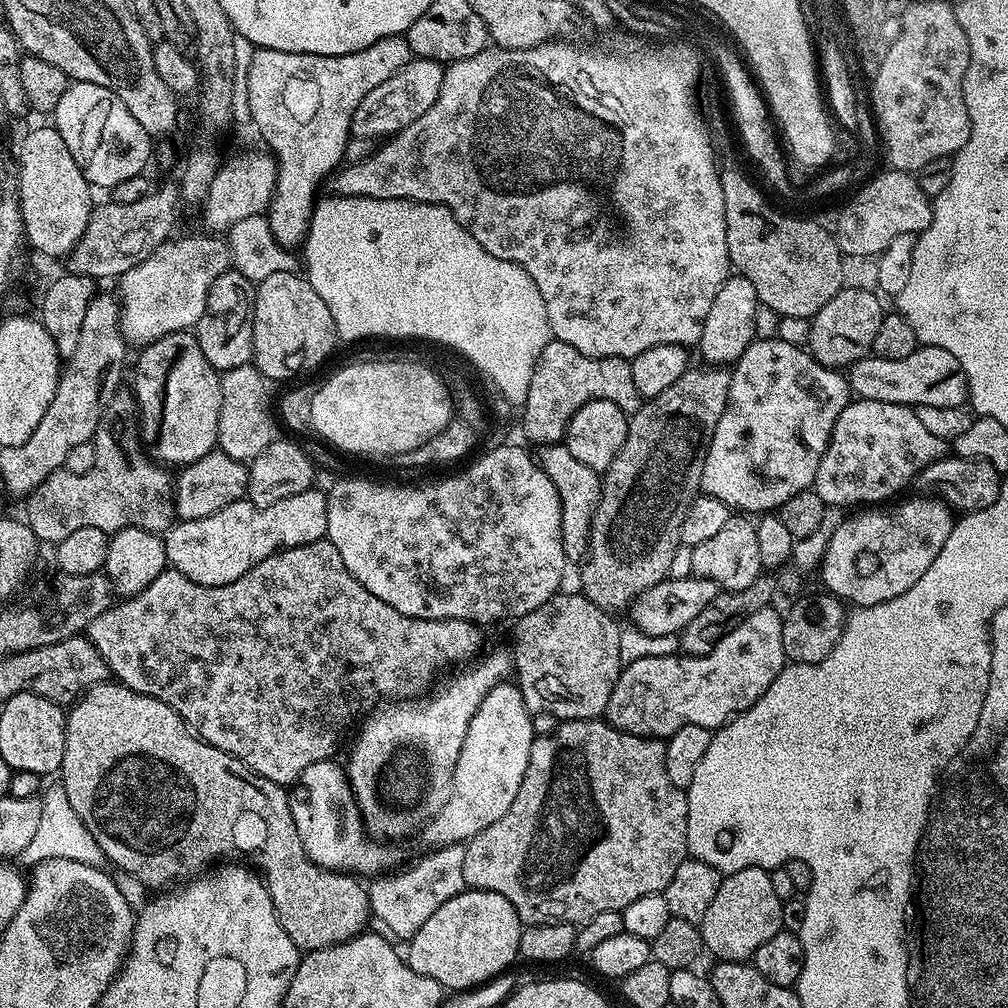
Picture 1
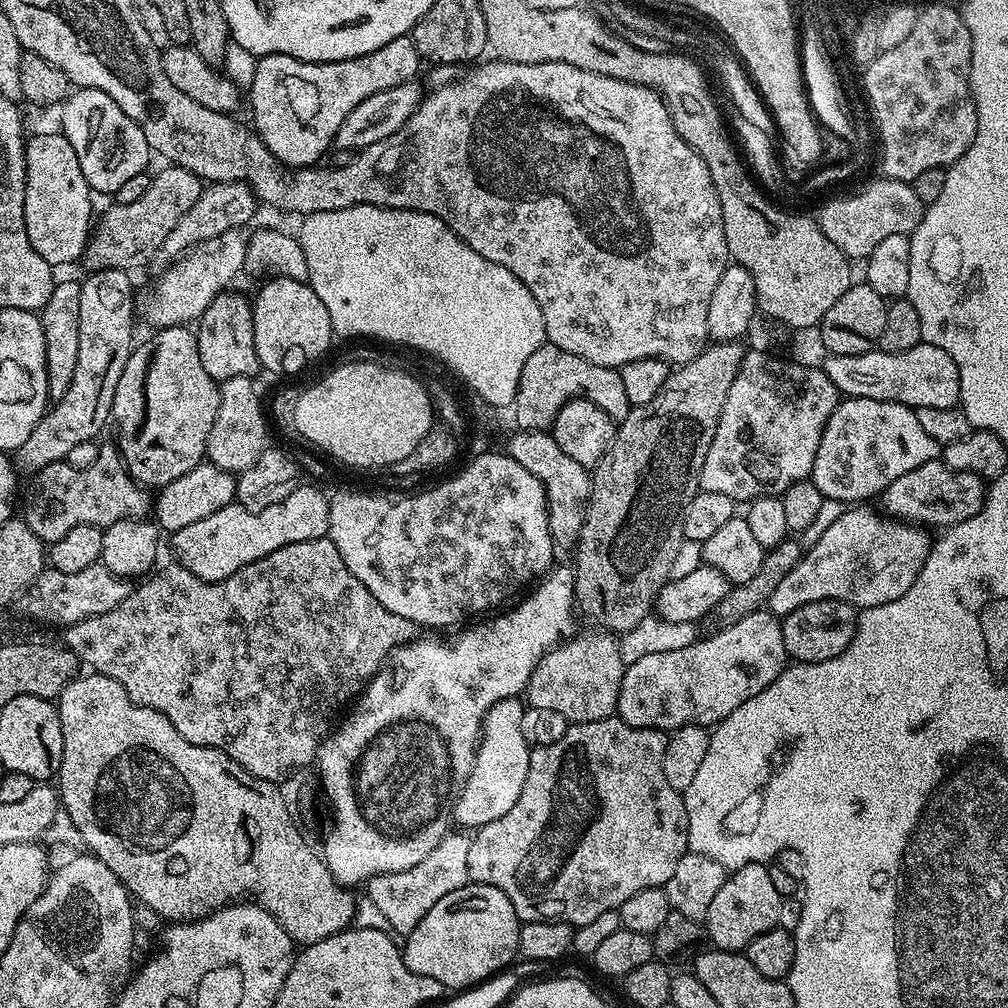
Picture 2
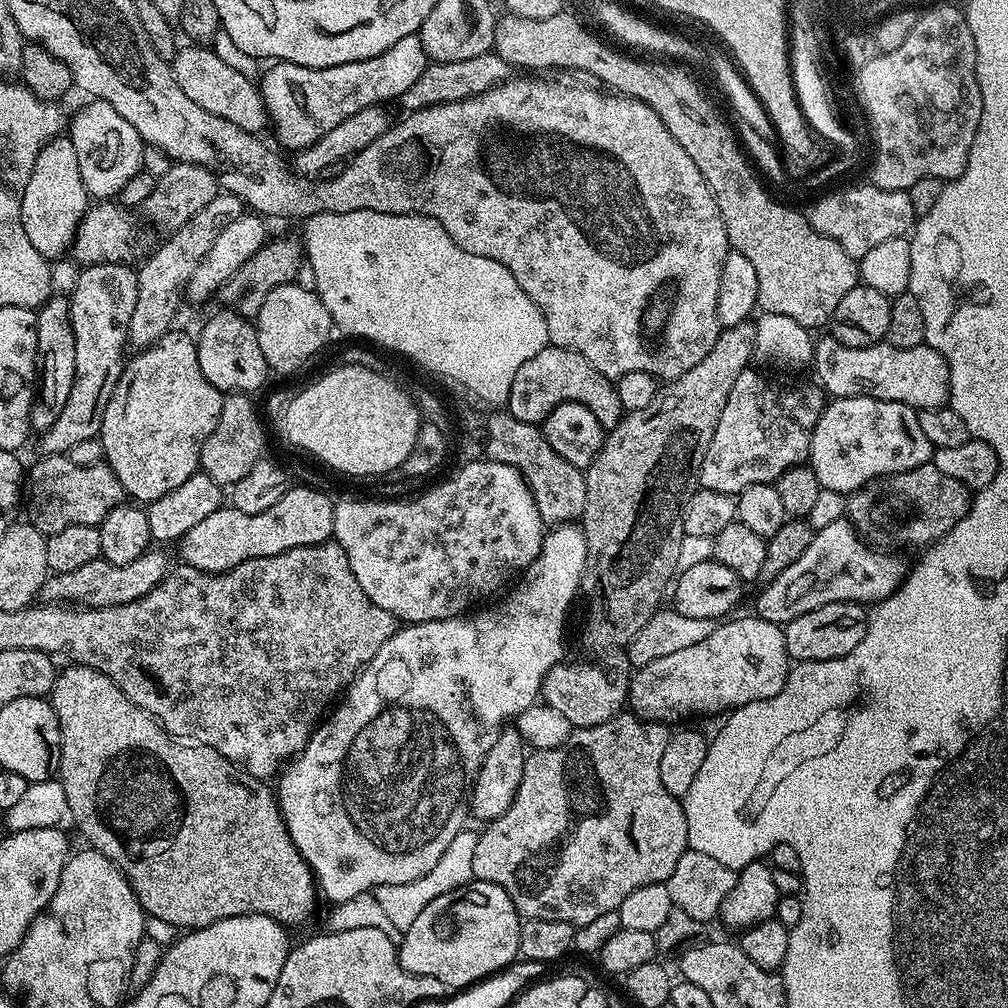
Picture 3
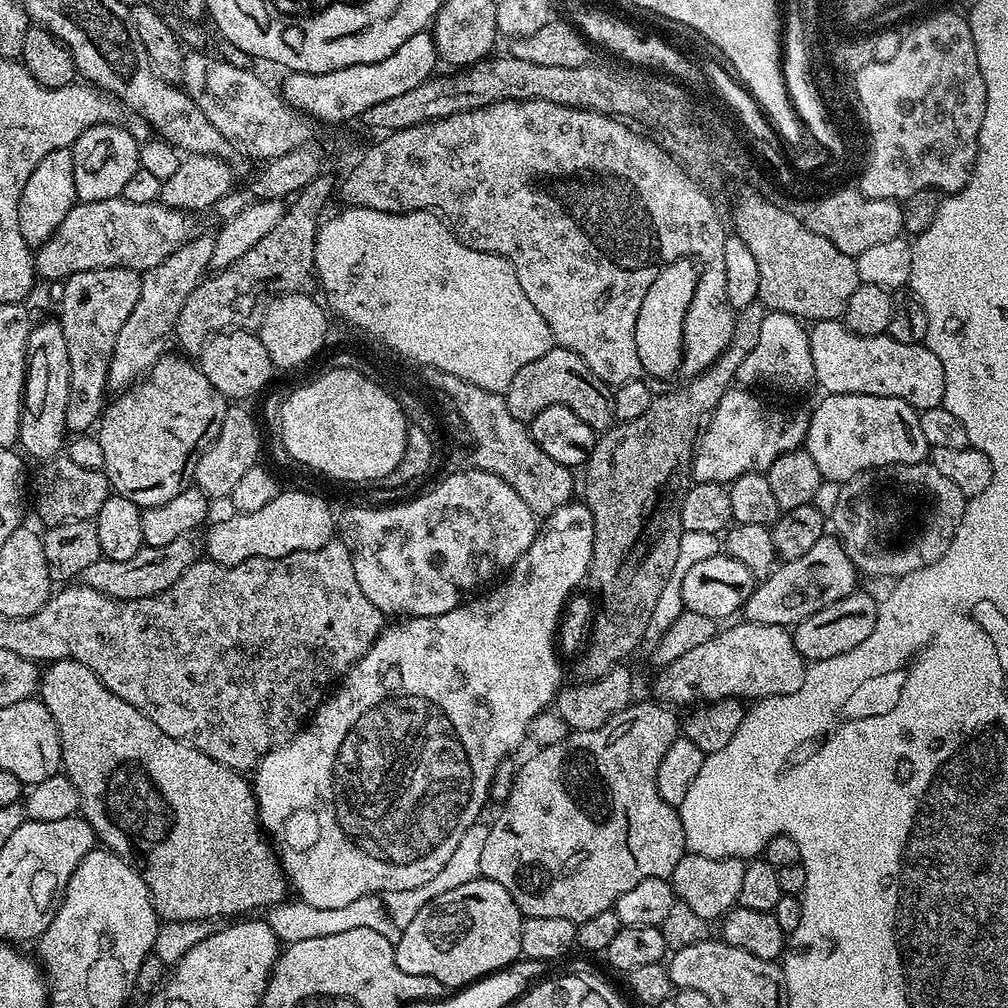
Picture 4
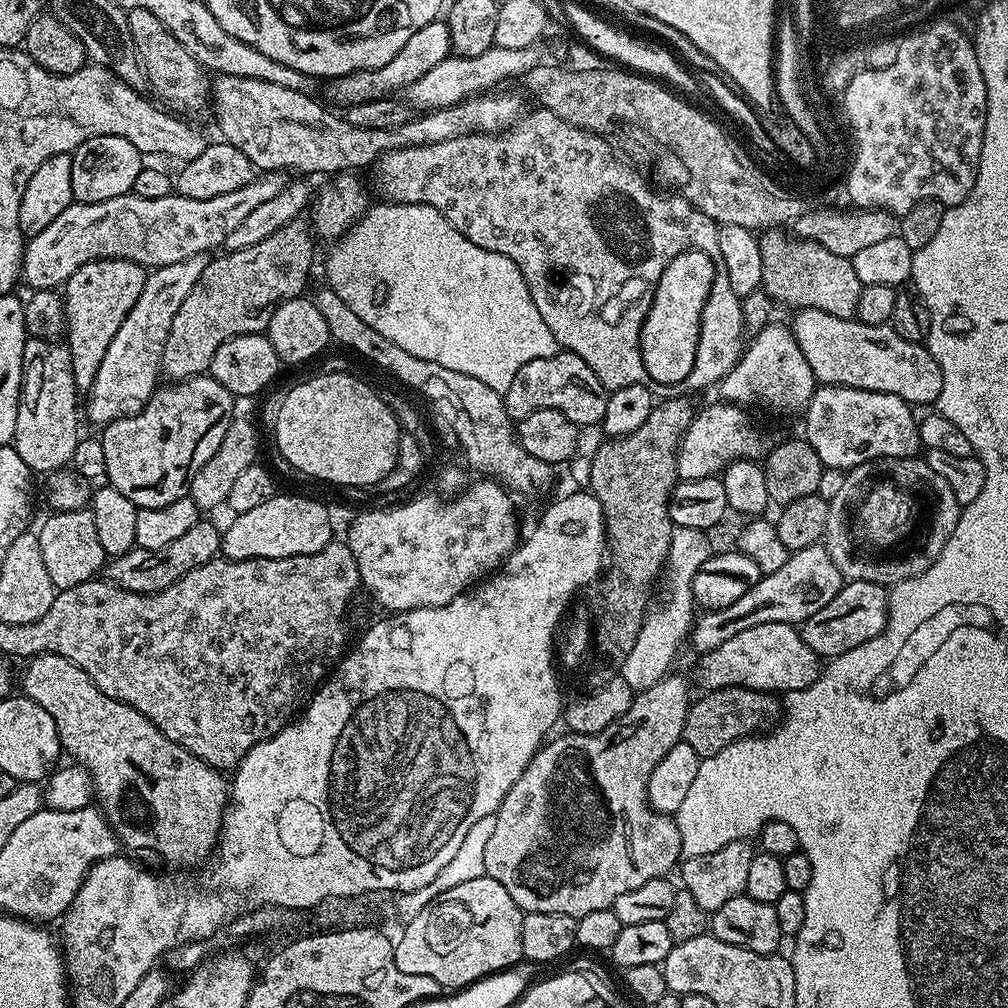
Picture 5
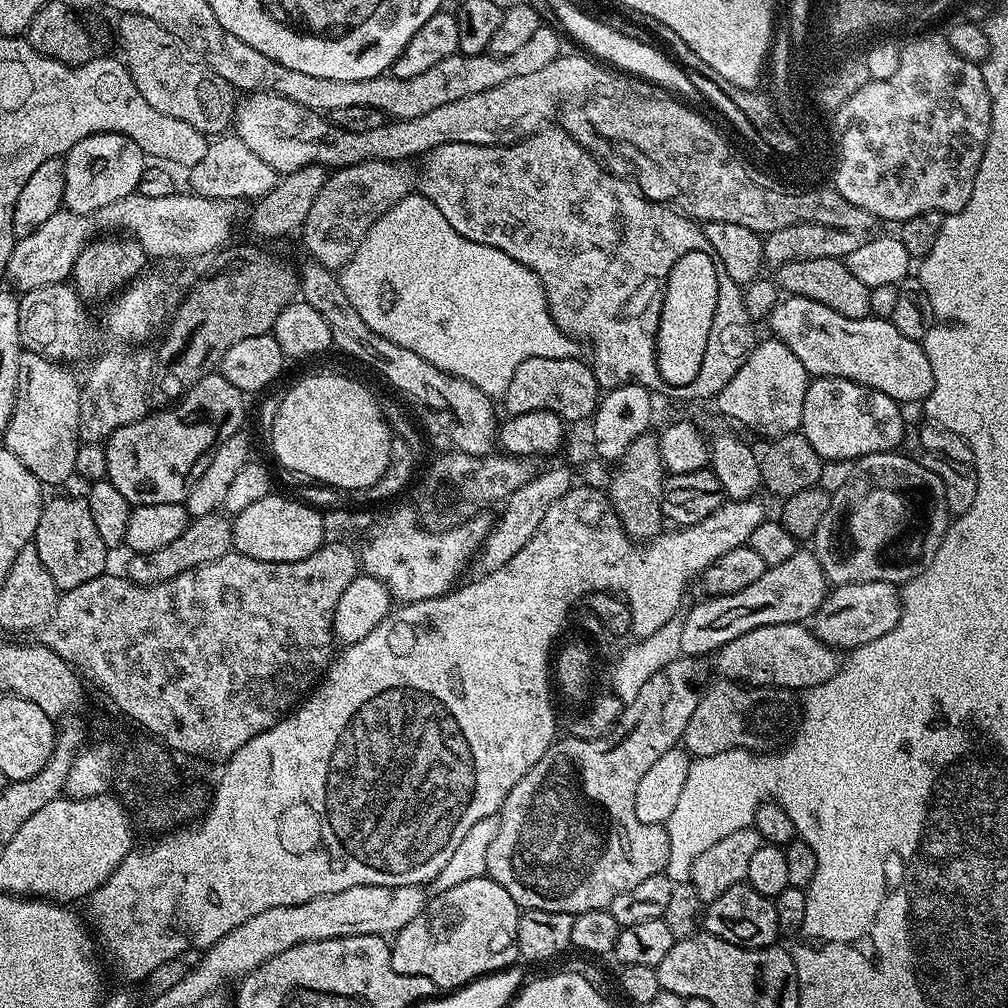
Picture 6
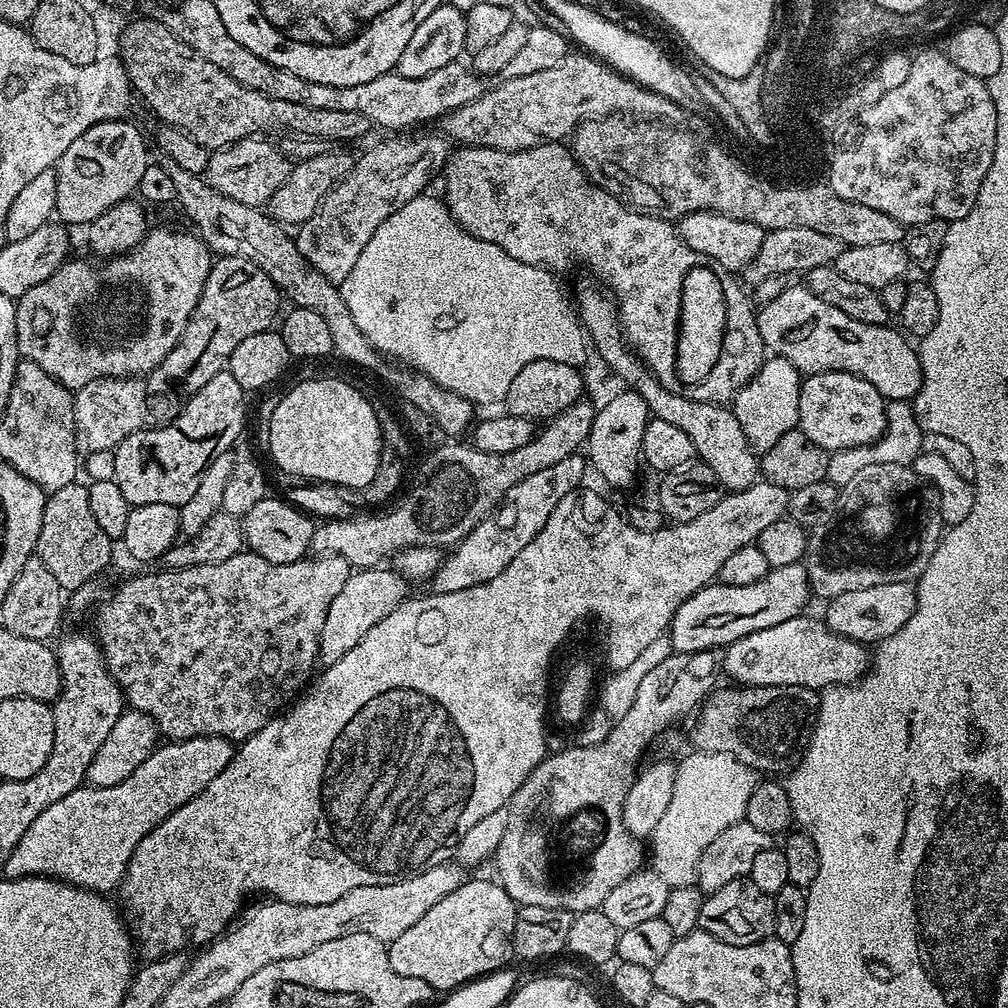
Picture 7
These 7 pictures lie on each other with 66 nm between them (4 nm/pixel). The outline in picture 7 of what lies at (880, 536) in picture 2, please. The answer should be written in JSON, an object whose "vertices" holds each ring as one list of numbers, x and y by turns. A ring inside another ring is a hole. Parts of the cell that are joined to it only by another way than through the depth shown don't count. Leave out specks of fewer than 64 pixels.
{"vertices":[[803,563,773,568,750,586,726,586,713,582,678,606,670,629,673,649,677,652,697,648,723,649,746,634,754,634,754,630,766,630,766,626,778,626,778,622,801,615,807,609,804,607,808,600,808,570]]}

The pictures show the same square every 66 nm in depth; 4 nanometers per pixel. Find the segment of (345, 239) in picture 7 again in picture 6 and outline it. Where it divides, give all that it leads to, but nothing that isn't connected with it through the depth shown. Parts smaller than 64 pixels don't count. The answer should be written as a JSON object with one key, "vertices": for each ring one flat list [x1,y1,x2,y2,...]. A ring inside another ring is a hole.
{"vertices":[[367,160,354,166,337,168,325,179,322,190,318,190,318,198,310,205,310,214,306,214,306,222,299,229,298,236,304,239,304,248,311,259,322,266,333,270,343,268,362,242,364,235,374,226,376,219,386,210,390,210,399,200,406,198,414,188,414,172,403,163,395,160]]}

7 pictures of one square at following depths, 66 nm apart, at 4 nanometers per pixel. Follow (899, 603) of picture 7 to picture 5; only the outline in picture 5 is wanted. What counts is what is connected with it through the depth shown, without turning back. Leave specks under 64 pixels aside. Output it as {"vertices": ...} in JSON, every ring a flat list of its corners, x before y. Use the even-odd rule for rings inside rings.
{"vertices":[[848,580,818,614,810,614,810,618,803,620,799,634,816,656,831,658,846,654,846,650,854,650,854,646,862,646,862,642,884,632,888,621,888,593,889,589,883,584]]}

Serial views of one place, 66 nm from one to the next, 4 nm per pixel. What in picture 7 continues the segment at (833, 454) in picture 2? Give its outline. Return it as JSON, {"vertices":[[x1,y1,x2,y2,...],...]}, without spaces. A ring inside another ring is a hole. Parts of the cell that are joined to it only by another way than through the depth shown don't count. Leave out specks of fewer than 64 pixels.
{"vertices":[[814,372,800,381,798,414,801,432,825,452,837,452,854,446,873,444,887,426,886,401,870,382,849,372]]}

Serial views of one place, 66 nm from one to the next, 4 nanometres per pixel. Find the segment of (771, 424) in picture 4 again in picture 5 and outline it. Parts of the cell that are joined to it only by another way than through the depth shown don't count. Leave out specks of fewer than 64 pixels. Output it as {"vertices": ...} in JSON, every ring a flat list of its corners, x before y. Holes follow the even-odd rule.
{"vertices":[[719,402,712,404,709,408,704,408,695,413,692,418,692,425,684,432,684,437,680,439,680,448,676,452,676,474,680,480,693,480,694,478,706,478,707,476,720,476,729,464,735,460,745,458,760,458,765,455,764,440,760,437,758,429,752,425,752,420,747,416,745,409,739,404,729,404]]}

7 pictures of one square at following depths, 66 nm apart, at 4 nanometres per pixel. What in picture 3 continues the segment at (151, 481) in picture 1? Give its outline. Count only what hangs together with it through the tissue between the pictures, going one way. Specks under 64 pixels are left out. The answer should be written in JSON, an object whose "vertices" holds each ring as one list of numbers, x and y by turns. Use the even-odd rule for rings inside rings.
{"vertices":[[48,454,26,472,27,523,33,524,46,538,66,530,66,526,95,524,104,521,106,514,125,503,126,493,114,470,101,462,90,466,78,466,70,462,66,454]]}

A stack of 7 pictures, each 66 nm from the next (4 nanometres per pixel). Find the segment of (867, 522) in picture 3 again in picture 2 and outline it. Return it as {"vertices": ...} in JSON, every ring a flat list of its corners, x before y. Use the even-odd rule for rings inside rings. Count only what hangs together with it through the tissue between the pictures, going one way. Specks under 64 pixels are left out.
{"vertices":[[937,458,898,478,898,482,894,482,882,494,883,511,889,517,909,524,927,526,932,530,947,530,953,524,966,522,966,518,978,514,984,505,985,495,986,484,981,477,975,476,973,472,956,472,944,465,943,459]]}

